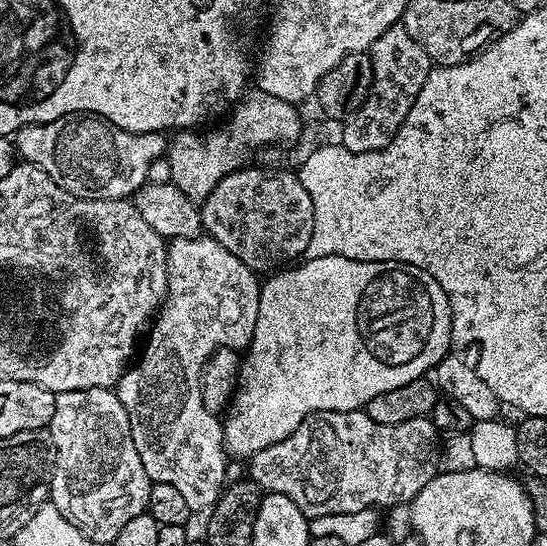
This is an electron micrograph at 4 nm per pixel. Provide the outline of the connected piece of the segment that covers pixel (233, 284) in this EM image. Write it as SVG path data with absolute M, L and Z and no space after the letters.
M209 236L173 239L166 248L166 289L164 291L166 303L163 304L162 311L159 312L158 319L155 320L154 327L151 328L150 335L146 338L146 347L143 348L142 355L140 355L141 350L137 355L137 358L139 357L138 363L136 363L136 358L133 364L127 365L116 387L120 404L124 404L124 412L128 412L128 420L132 428L132 440L136 444L136 452L140 452L140 464L144 464L144 472L148 472L151 483L163 482L164 484L172 484L172 488L177 488L184 495L184 500L192 512L198 512L198 510L203 510L203 512L209 511L214 503L218 501L228 482L228 477L226 478L228 455L226 452L226 441L222 435L222 423L219 415L208 412L208 408L204 408L202 370L206 367L206 361L217 350L237 350L242 352L250 345L252 332L256 332L261 291L259 275L255 271L250 270L248 264L244 264L244 260L232 256L232 252L228 252L228 248L224 248L216 239Z

